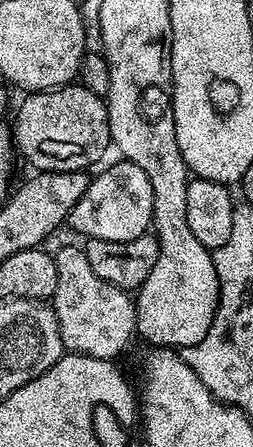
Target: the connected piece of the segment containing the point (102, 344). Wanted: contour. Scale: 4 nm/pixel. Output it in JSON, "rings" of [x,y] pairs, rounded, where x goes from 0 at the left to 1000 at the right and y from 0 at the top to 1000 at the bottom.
{"rings":[[[269,546],[217,557],[213,570],[229,640],[213,640],[198,678],[257,781],[304,796],[455,808],[522,752],[542,749],[534,669],[494,647],[403,631],[403,622],[372,613],[356,586],[340,586],[328,553]]]}

